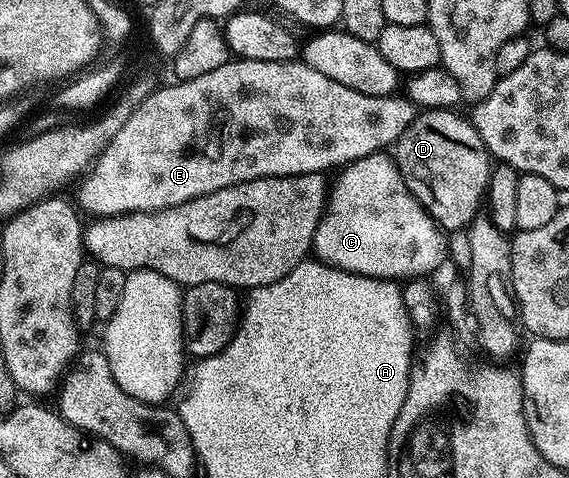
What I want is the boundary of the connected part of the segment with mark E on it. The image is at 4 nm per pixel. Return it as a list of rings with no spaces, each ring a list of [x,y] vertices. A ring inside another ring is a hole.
[[[231,59],[224,67],[216,67],[216,71],[208,71],[191,81],[175,80],[174,85],[166,85],[163,89],[155,88],[146,100],[139,103],[136,111],[116,131],[112,143],[104,147],[104,151],[96,158],[88,172],[77,182],[78,201],[76,205],[83,214],[91,213],[94,219],[123,217],[126,213],[159,213],[162,209],[171,209],[180,203],[188,203],[197,197],[212,195],[212,191],[220,191],[224,187],[239,185],[261,177],[299,177],[305,173],[326,173],[339,167],[346,167],[353,161],[364,159],[373,153],[389,150],[404,135],[404,131],[418,118],[419,108],[406,95],[377,97],[376,95],[360,95],[360,91],[352,91],[352,87],[344,87],[344,83],[336,83],[336,79],[328,79],[328,75],[320,75],[320,71],[312,71],[302,60],[293,61],[244,61]]]

